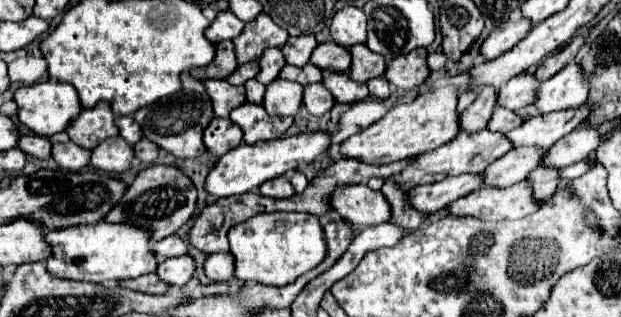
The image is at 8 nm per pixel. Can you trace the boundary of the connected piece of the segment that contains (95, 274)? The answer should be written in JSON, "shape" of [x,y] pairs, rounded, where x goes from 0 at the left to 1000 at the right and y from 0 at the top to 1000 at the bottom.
{"shape":[[[171,703],[155,710],[122,710],[106,722],[84,722],[74,735],[74,760],[84,773],[84,804],[74,842],[84,868],[119,880],[119,886],[200,886],[248,861],[254,817],[242,785],[242,722],[206,710],[206,703]]]}

